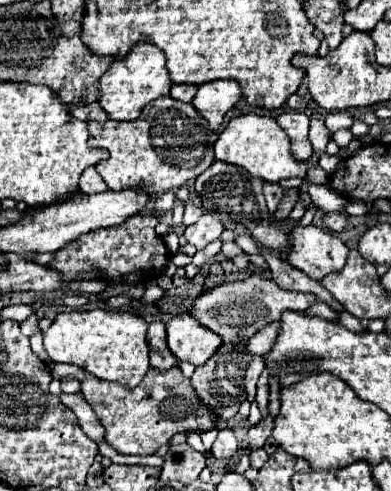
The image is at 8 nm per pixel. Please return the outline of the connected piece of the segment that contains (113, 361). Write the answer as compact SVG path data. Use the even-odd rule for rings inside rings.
M91 310L91 312L63 312L51 328L43 332L43 346L53 362L79 366L93 376L117 382L123 386L137 386L149 370L147 322L131 312L119 310Z

